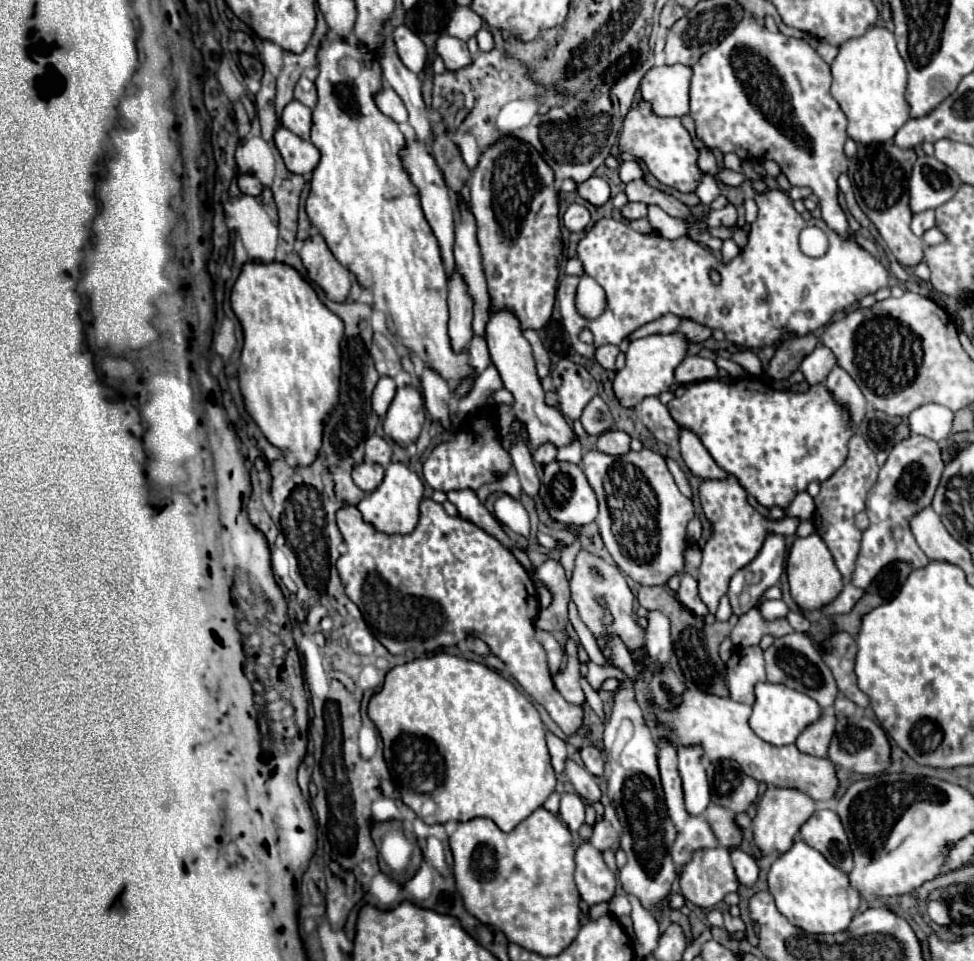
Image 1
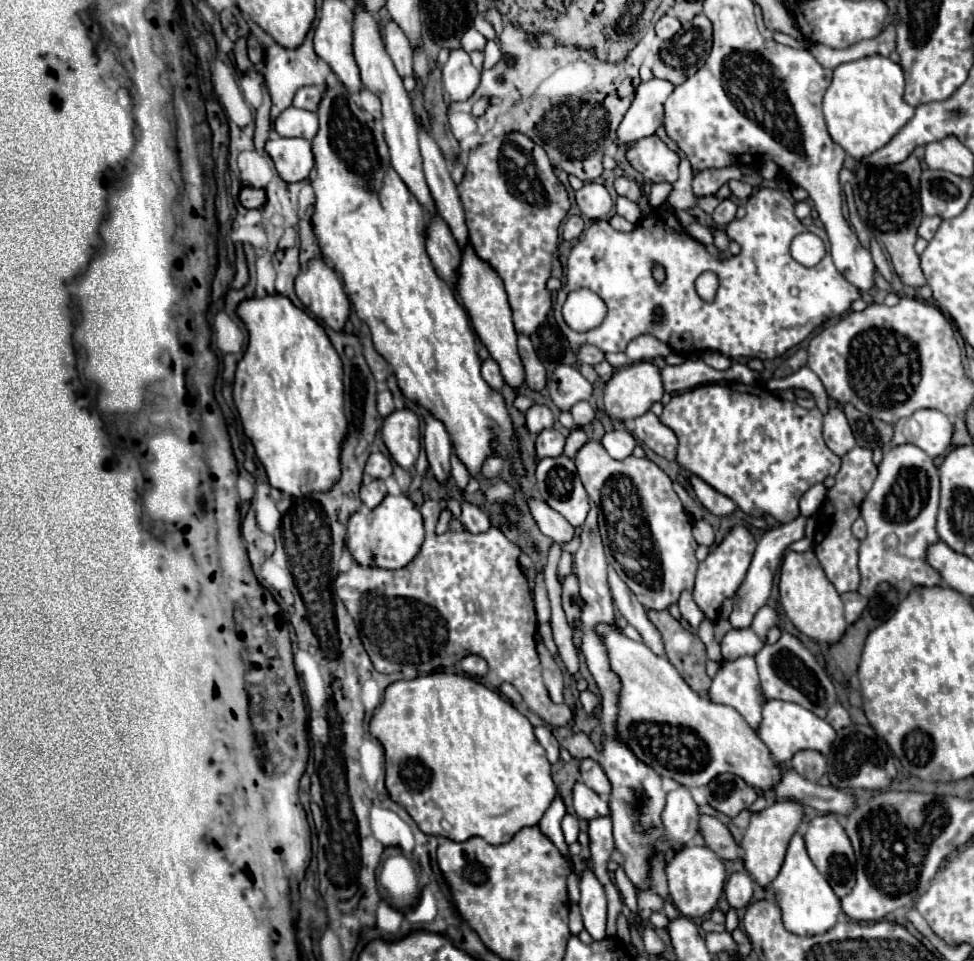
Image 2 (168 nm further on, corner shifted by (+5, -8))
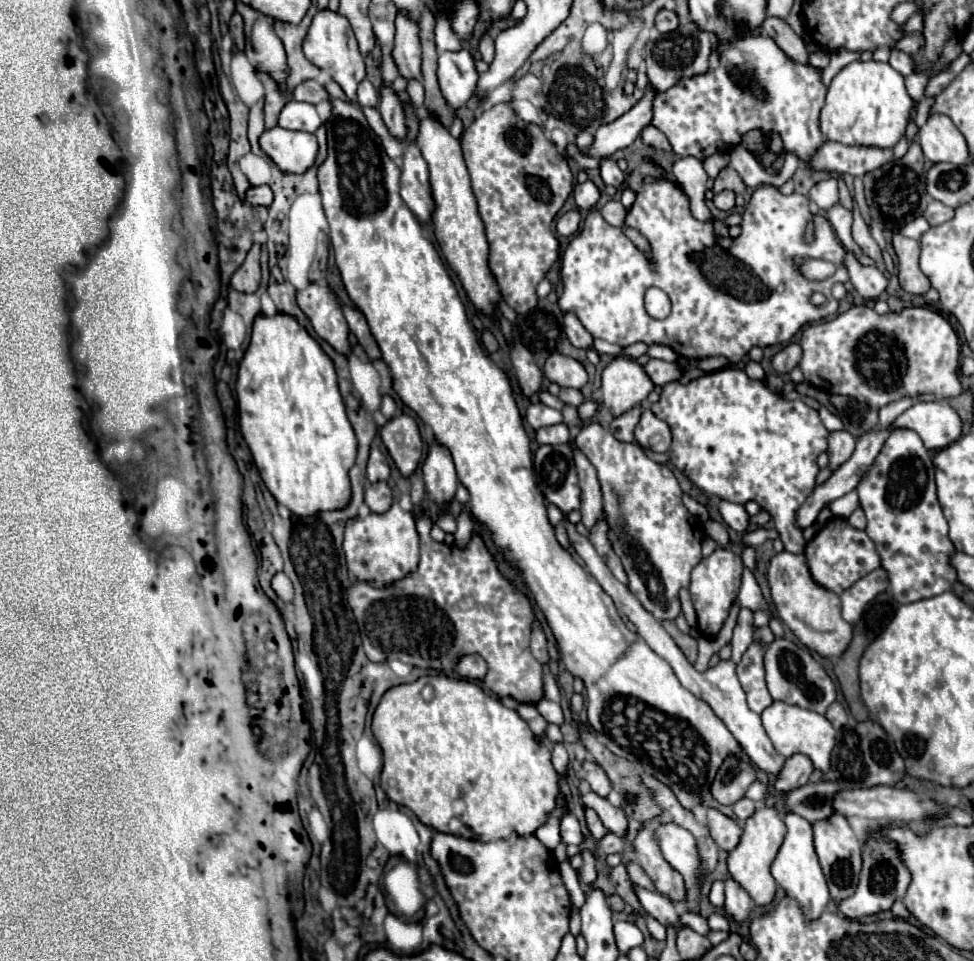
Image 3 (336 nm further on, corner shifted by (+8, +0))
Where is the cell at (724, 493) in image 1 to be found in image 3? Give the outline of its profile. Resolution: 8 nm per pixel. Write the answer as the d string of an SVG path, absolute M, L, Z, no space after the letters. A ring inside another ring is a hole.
M716 548L708 558L702 558L700 564L692 570L692 582L688 590L696 608L698 628L704 636L714 636L722 628L722 622L726 620L726 614L740 590L740 582L742 582L742 560L738 554L724 548Z

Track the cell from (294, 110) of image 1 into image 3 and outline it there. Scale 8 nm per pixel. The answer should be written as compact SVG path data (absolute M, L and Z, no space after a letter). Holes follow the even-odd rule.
M290 100L282 112L280 112L280 120L278 126L286 128L286 130L304 130L304 132L316 132L320 128L320 118L318 112L314 108L314 104L308 102L296 102Z

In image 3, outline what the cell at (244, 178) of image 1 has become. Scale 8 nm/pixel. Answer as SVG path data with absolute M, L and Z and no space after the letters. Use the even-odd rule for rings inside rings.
M252 186L246 190L246 202L252 206L270 206L272 190L270 186Z

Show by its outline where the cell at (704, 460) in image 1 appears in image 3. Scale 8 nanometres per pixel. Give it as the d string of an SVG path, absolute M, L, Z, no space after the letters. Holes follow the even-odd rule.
M720 500L718 502L718 510L724 518L724 522L734 528L736 532L744 532L748 528L748 514L744 510L742 504L734 504L734 502L728 502L728 500Z

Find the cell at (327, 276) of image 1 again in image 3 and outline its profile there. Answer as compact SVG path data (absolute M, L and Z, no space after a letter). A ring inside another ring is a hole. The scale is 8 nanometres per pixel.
M312 282L304 290L298 290L296 300L302 312L310 318L318 336L324 338L336 352L348 354L348 324L336 292L330 286Z

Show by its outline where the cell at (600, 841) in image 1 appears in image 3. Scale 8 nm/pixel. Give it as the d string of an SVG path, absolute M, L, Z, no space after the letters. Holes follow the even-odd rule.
M585 808L585 820L586 824L588 824L588 830L590 830L590 834L594 836L594 840L602 840L602 838L608 834L608 830L604 828L602 820L598 818L598 814L594 814L594 810Z

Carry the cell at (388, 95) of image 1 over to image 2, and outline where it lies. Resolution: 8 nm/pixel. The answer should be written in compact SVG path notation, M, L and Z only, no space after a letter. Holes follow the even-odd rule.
M363 90L363 92L361 92L361 106L363 106L375 120L381 118L381 102L379 102L379 98L377 98L371 90Z

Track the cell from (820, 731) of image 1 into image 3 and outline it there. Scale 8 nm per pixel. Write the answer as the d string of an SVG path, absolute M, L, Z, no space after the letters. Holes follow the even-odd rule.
M794 754L794 756L786 758L786 764L776 780L776 788L782 792L790 792L794 788L800 788L800 786L808 784L812 772L814 772L812 760L804 754Z

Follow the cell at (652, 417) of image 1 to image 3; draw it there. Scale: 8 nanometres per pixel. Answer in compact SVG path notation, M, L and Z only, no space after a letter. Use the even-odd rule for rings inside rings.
M642 408L642 416L636 426L634 436L640 446L652 448L654 452L666 452L670 448L670 440L672 440L668 424L662 422L660 418L656 418L650 408Z

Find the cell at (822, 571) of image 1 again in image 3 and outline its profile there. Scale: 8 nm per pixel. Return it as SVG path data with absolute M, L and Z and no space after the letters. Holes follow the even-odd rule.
M788 550L776 554L770 560L766 576L778 616L794 632L794 636L820 656L838 658L852 640L852 626L842 618L840 596L832 590L826 590L812 578L806 554L792 554Z

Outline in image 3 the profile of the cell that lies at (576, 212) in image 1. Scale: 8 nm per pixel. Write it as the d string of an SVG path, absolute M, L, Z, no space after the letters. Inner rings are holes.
M568 210L556 222L556 230L560 236L572 236L578 230L578 226L580 226L580 212L578 210Z

